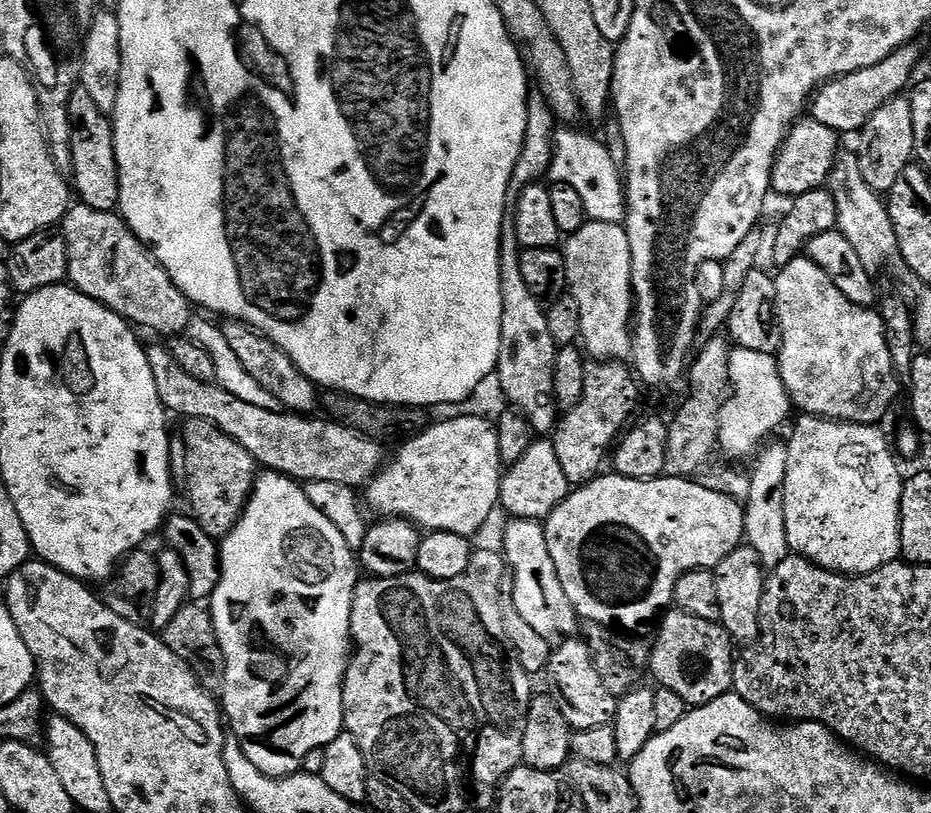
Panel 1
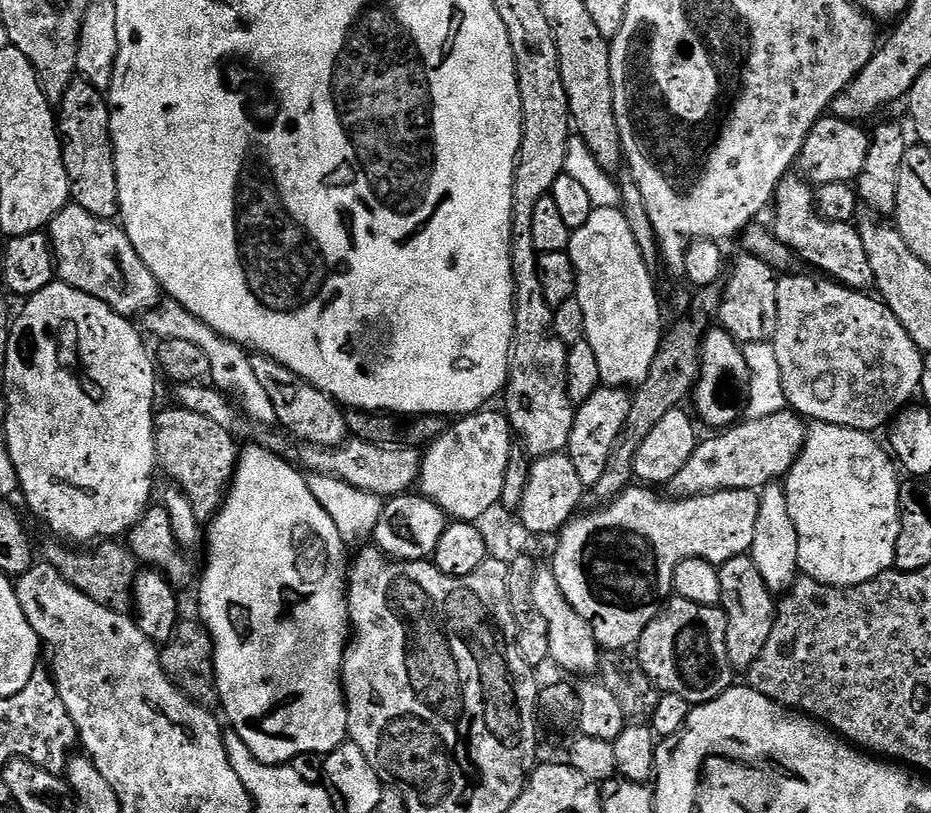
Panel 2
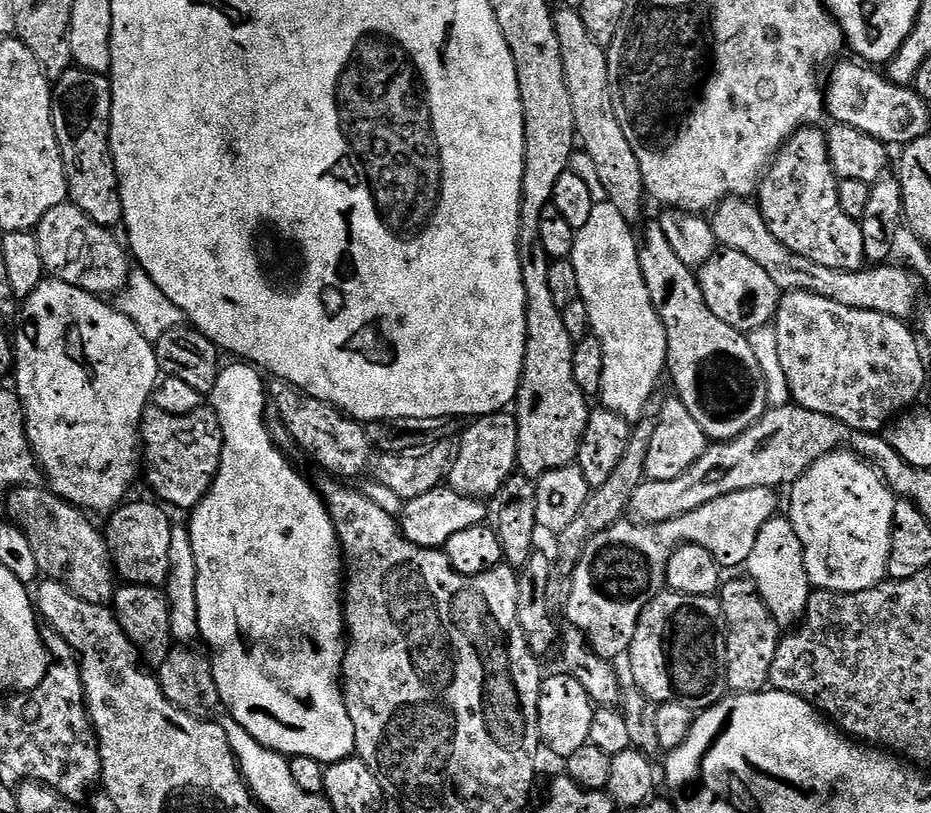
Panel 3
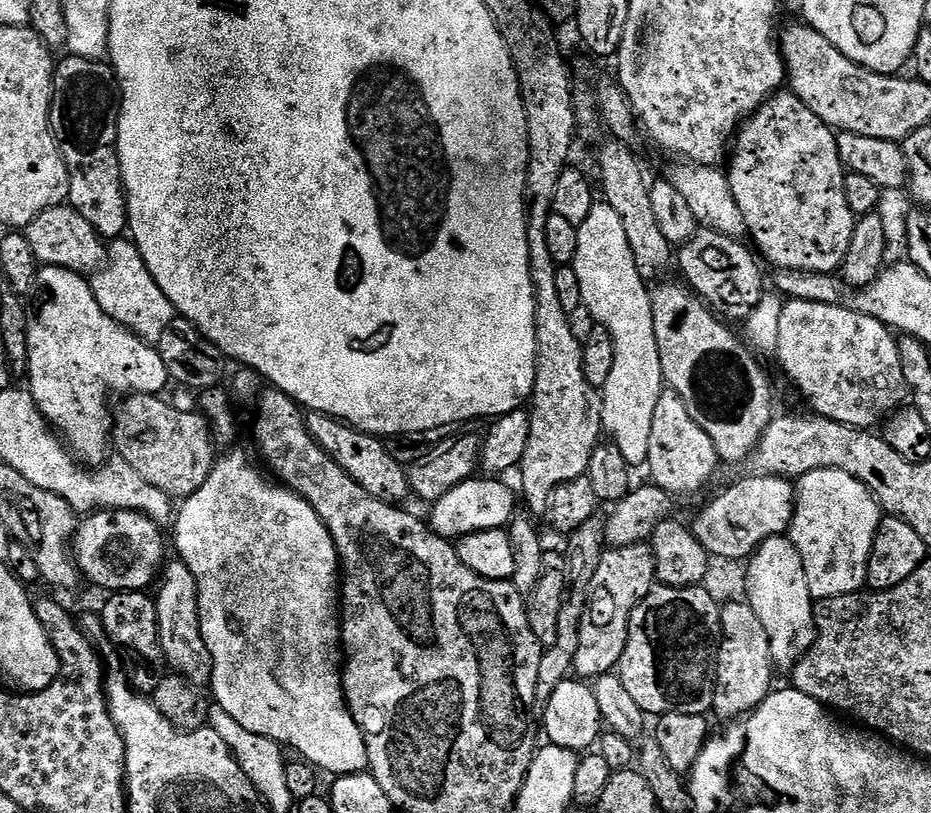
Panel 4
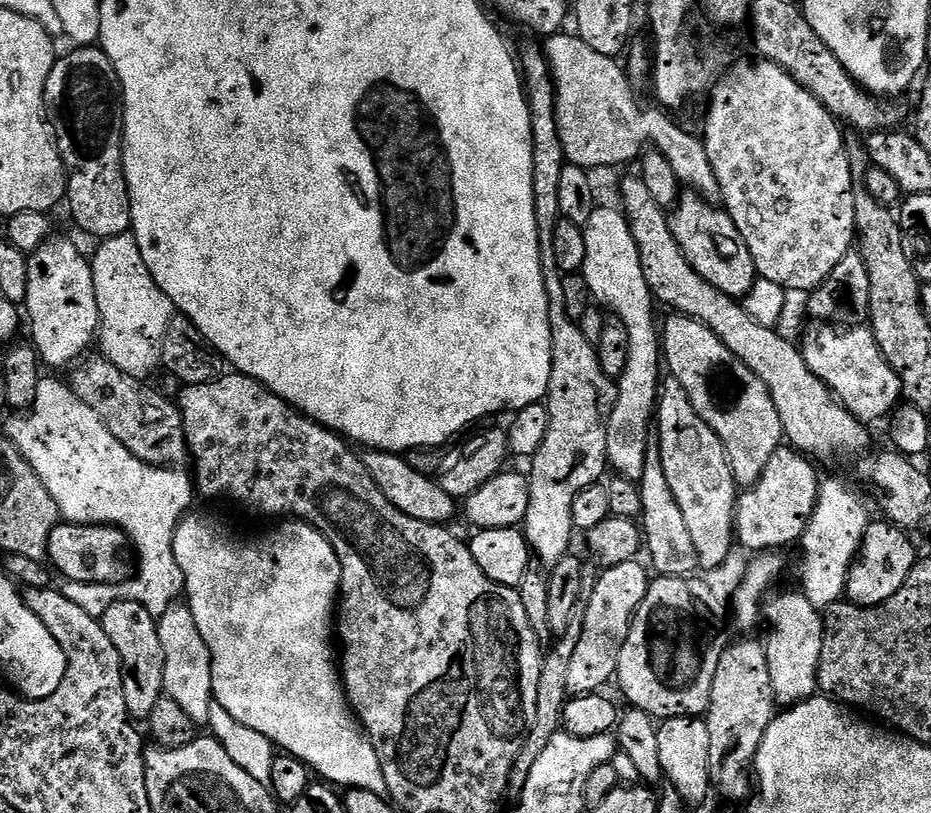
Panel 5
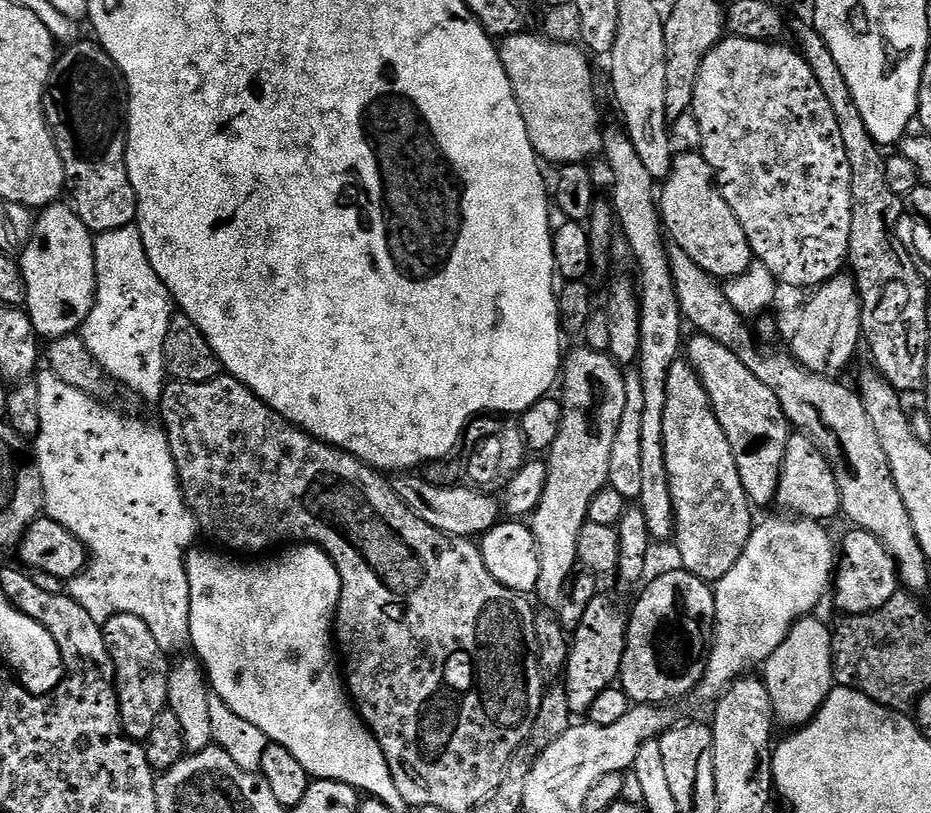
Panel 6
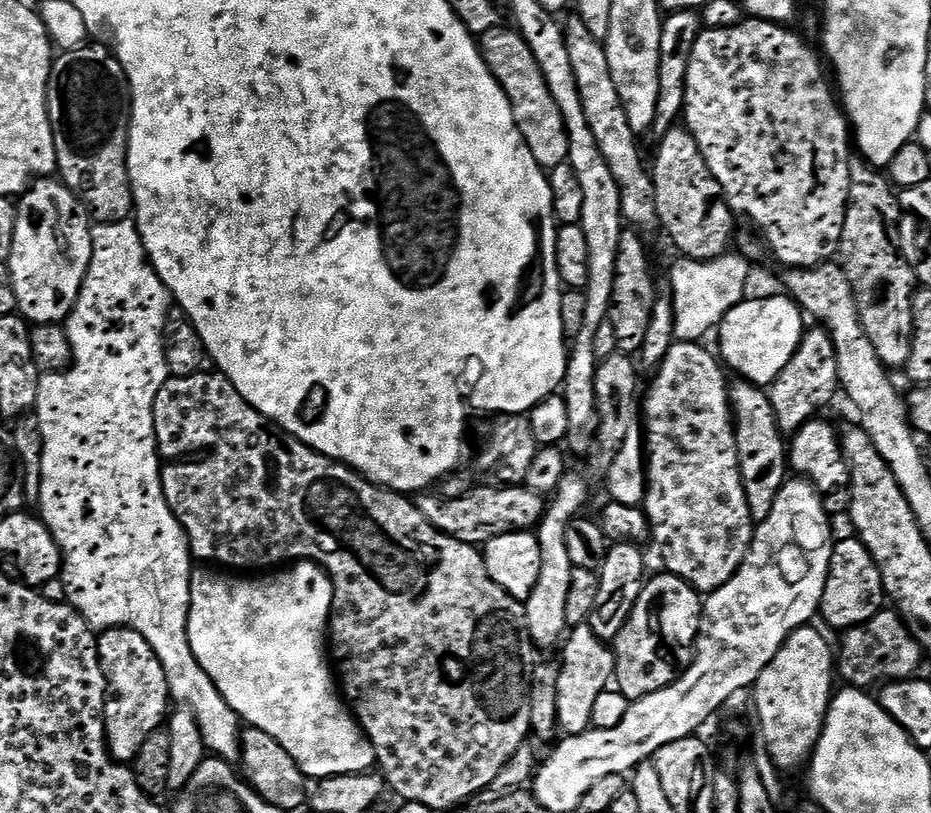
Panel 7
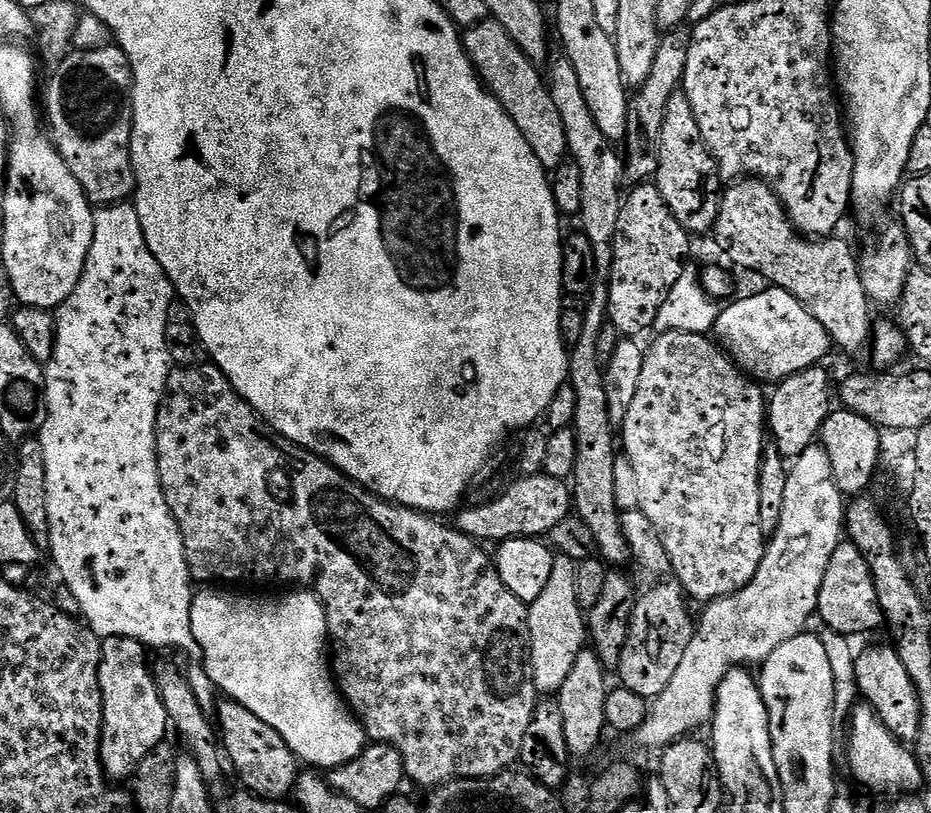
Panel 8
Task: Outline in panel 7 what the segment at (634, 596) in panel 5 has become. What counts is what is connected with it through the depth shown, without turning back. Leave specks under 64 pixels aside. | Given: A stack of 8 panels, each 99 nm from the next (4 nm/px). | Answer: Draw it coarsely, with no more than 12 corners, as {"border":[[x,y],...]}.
{"border":[[591,623],[575,625],[558,660],[559,727],[592,727],[616,654]]}

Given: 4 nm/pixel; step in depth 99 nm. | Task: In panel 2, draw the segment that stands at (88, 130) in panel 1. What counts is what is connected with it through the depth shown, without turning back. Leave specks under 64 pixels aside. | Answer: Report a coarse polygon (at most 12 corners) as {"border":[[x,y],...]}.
{"border":[[73,78],[58,101],[71,203],[120,215],[112,113]]}

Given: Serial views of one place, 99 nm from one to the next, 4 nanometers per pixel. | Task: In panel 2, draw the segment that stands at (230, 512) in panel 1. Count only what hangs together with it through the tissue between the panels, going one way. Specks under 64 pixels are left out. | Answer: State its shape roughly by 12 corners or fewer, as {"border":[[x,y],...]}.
{"border":[[179,406],[156,414],[161,473],[211,522],[237,437]]}

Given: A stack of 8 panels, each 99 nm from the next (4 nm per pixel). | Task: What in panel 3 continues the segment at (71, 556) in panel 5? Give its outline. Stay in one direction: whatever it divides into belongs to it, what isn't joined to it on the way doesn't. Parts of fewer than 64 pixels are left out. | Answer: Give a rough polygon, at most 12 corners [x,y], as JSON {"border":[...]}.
{"border":[[159,503],[107,517],[112,567],[125,584],[163,589],[174,520]]}

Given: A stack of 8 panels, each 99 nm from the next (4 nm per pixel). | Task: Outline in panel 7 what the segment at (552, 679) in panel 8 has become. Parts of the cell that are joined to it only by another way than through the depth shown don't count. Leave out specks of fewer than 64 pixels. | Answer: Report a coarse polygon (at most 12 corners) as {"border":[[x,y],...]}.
{"border":[[565,471],[538,525],[542,570],[524,604],[532,642],[557,647],[570,628],[568,527],[587,478]]}

